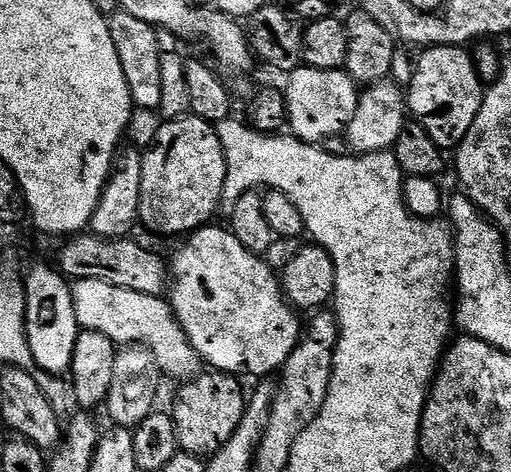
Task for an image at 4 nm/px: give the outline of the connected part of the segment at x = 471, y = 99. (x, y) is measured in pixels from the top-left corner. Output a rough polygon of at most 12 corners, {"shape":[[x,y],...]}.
{"shape":[[430,46],[408,82],[411,121],[441,148],[470,132],[482,97],[463,46]]}

